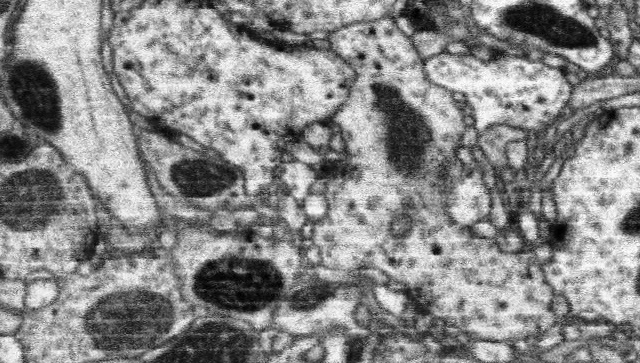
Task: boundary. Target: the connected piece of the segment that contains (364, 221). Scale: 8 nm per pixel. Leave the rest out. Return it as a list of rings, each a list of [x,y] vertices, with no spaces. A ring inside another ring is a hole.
[[[384,18],[375,22],[355,23],[351,26],[333,31],[327,37],[329,41],[330,51],[343,57],[351,67],[355,70],[355,85],[352,87],[346,102],[324,123],[337,125],[341,129],[343,141],[345,141],[345,150],[342,155],[336,157],[338,160],[331,167],[335,173],[335,179],[326,183],[324,188],[324,196],[329,204],[327,217],[321,221],[315,221],[313,234],[310,236],[314,245],[320,249],[322,264],[331,269],[344,269],[345,271],[354,271],[359,269],[380,269],[388,275],[393,281],[405,283],[408,287],[407,295],[415,302],[420,311],[427,311],[434,317],[442,319],[447,325],[455,325],[460,328],[461,337],[468,334],[477,340],[493,340],[509,342],[524,339],[529,344],[533,344],[538,335],[545,330],[553,327],[558,322],[555,312],[550,308],[555,297],[553,288],[546,282],[544,273],[542,272],[542,264],[535,257],[532,247],[528,247],[523,252],[505,254],[503,261],[503,253],[499,249],[495,238],[491,238],[491,243],[495,245],[471,245],[471,239],[490,239],[479,237],[471,232],[471,226],[477,221],[481,221],[488,217],[491,211],[491,197],[489,190],[485,187],[483,175],[479,169],[471,169],[469,165],[461,165],[458,161],[456,151],[461,145],[463,133],[465,133],[465,122],[463,122],[463,110],[457,108],[453,93],[440,86],[435,86],[427,80],[424,70],[424,60],[418,55],[416,48],[409,38],[406,37],[397,27],[393,19]],[[439,229],[453,229],[451,233],[455,233],[455,243],[459,243],[459,247],[463,247],[463,233],[467,233],[467,249],[439,249]]]

